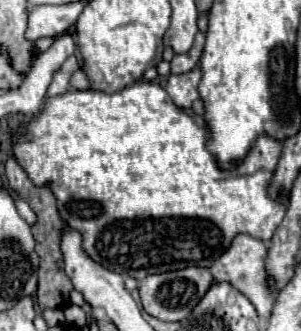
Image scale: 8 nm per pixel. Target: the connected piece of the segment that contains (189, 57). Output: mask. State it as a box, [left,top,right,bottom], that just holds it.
[171,32,205,74]

